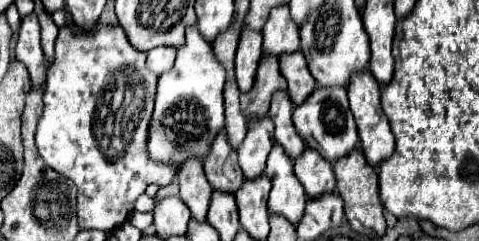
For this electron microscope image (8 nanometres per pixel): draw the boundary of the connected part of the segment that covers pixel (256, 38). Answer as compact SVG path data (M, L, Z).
M243 26L241 40L237 46L237 58L235 58L237 82L241 92L247 92L253 86L261 54L263 54L263 34Z

